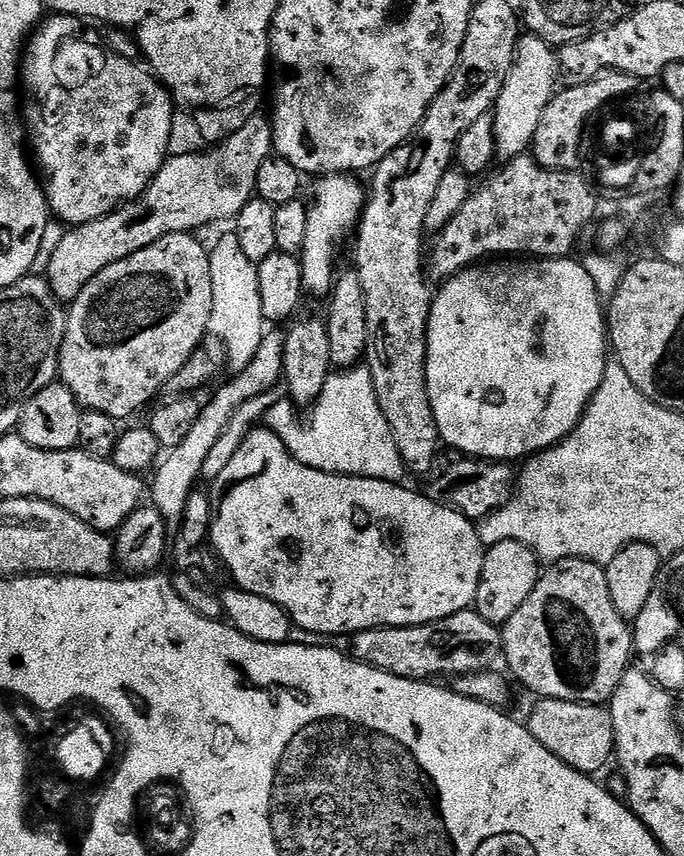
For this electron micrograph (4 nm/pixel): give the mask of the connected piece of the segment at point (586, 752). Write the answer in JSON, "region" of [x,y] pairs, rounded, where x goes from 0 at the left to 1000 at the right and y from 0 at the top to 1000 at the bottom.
{"region":[[[794,815],[782,819],[778,833],[769,838],[775,857],[804,876],[827,895],[855,904],[877,904],[887,895],[889,888],[896,887],[901,868],[898,867],[898,848],[895,834],[887,826],[876,822],[846,822],[826,818],[798,818]]]}

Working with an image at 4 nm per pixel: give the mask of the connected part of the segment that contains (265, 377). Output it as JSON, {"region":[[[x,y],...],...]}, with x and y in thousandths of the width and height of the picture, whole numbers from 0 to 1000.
{"region":[[[387,387],[383,404],[377,404],[377,414],[371,414],[365,428],[349,431],[341,438],[345,440],[341,442],[339,449],[330,450],[306,472],[300,471],[294,475],[289,493],[284,493],[278,507],[272,507],[270,514],[263,520],[250,523],[244,532],[232,539],[231,546],[227,548],[228,557],[224,558],[222,565],[219,561],[219,589],[221,592],[231,596],[231,600],[237,600],[247,623],[262,623],[272,589],[281,575],[288,574],[291,565],[287,564],[294,564],[301,535],[307,530],[307,526],[313,526],[319,512],[325,512],[325,502],[330,502],[330,498],[336,498],[336,488],[342,488],[348,474],[365,470],[365,465],[377,465],[377,460],[399,457],[405,452],[402,449],[411,447],[415,438],[415,395],[414,387]]]}

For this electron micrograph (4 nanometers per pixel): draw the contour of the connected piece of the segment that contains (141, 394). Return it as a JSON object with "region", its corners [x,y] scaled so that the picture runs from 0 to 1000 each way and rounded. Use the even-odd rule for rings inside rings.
{"region":[[[262,271],[260,273],[231,278],[231,283],[225,283],[225,287],[213,287],[213,292],[202,292],[202,297],[190,297],[190,301],[178,301],[178,306],[167,306],[167,311],[155,311],[155,315],[149,315],[149,320],[136,325],[126,334],[126,339],[120,339],[120,343],[114,343],[114,348],[104,352],[96,364],[99,380],[88,410],[85,444],[86,447],[98,451],[102,460],[108,460],[108,465],[117,472],[118,478],[149,479],[149,484],[161,484],[161,488],[177,493],[186,492],[186,486],[208,480],[232,458],[238,459],[246,452],[249,442],[254,442],[254,437],[260,437],[260,432],[266,432],[266,428],[272,428],[278,417],[297,403],[292,401],[301,397],[304,393],[304,377],[307,376],[307,362],[313,353],[313,339],[307,325],[306,291],[303,289],[297,290],[285,280],[287,278],[279,271]]]}

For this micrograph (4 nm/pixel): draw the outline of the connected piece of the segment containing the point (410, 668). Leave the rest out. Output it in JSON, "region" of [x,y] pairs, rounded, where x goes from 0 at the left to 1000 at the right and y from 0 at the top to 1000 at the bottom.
{"region":[[[694,713],[658,717],[658,722],[646,722],[640,727],[594,731],[592,734],[542,734],[519,739],[513,744],[513,765],[529,776],[558,783],[564,787],[576,787],[595,794],[618,794],[643,792],[637,790],[686,790],[694,785],[712,785],[721,779],[724,771],[734,766],[734,738],[727,730],[711,727]]]}

